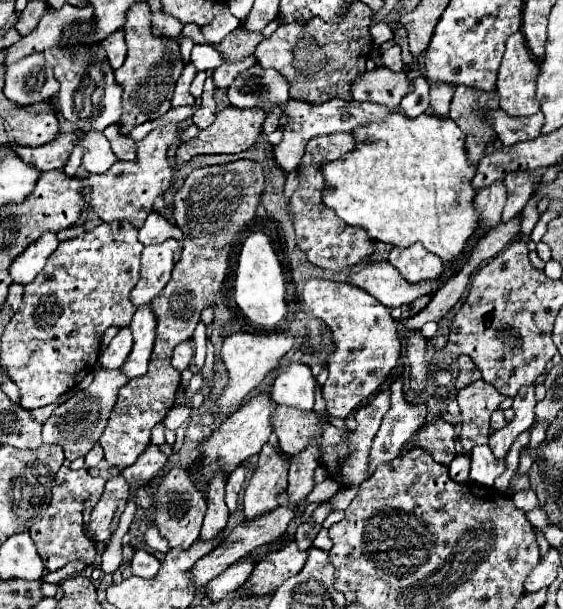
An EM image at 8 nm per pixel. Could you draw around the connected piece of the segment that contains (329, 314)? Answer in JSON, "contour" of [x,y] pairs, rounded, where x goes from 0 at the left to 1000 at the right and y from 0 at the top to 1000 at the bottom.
{"contour":[[[911,356],[901,366],[886,366],[879,376],[872,376],[840,409],[833,429],[822,435],[822,442],[798,458],[762,494],[762,501],[741,514],[737,521],[723,527],[705,527],[691,517],[691,507],[677,501],[663,484],[655,484],[648,475],[638,475],[620,465],[595,465],[595,461],[574,461],[574,458],[549,458],[542,465],[538,491],[545,504],[577,527],[577,534],[591,547],[595,560],[595,580],[584,589],[584,622],[574,632],[574,655],[577,655],[577,678],[567,681],[570,691],[584,691],[588,685],[616,685],[623,675],[638,672],[659,649],[670,645],[673,632],[687,622],[687,616],[702,606],[712,573],[709,540],[748,540],[758,527],[780,530],[822,488],[833,455],[840,445],[861,432],[865,425],[879,422],[886,412],[893,412],[908,392],[925,379],[925,356]]]}

